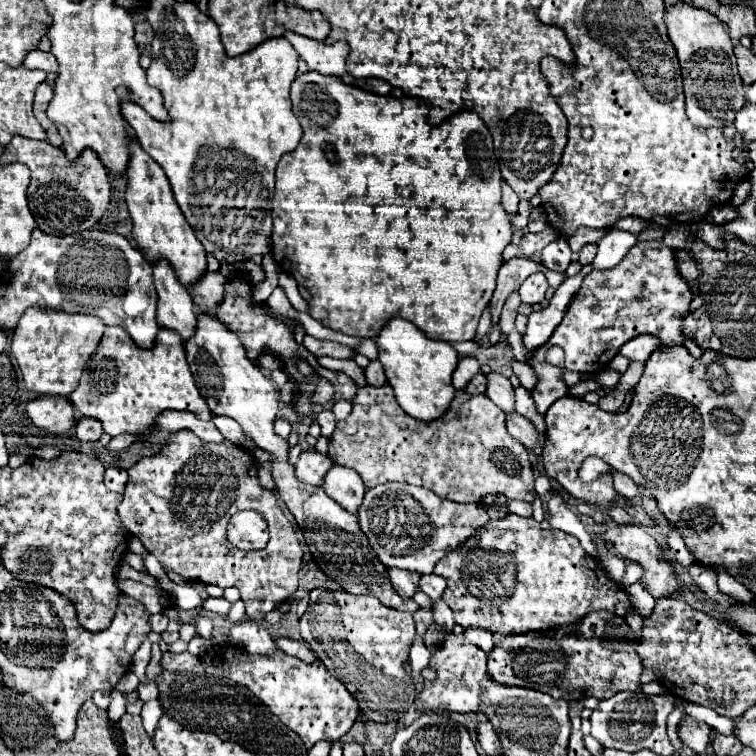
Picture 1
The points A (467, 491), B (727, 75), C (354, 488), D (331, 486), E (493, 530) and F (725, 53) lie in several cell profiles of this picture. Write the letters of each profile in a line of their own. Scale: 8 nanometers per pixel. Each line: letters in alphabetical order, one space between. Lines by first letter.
A
B F
C D
E

